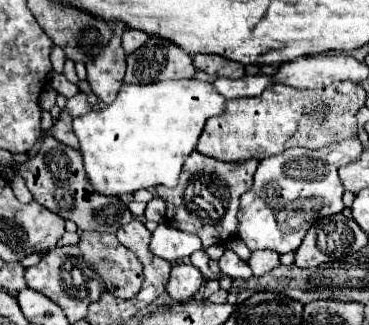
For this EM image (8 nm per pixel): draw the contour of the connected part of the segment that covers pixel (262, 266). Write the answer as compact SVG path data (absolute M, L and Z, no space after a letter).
M256 250L248 258L248 266L252 268L252 272L266 274L266 272L280 266L280 256L276 252L270 252L270 250Z

